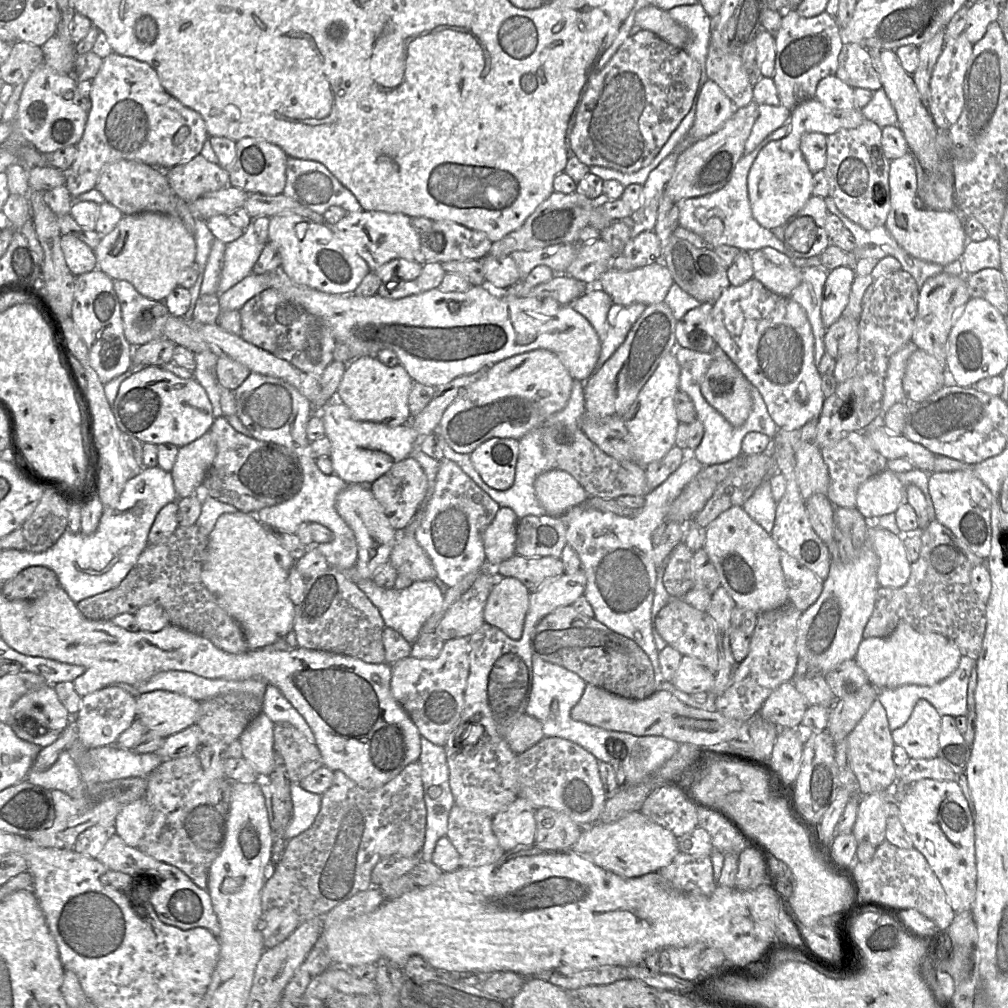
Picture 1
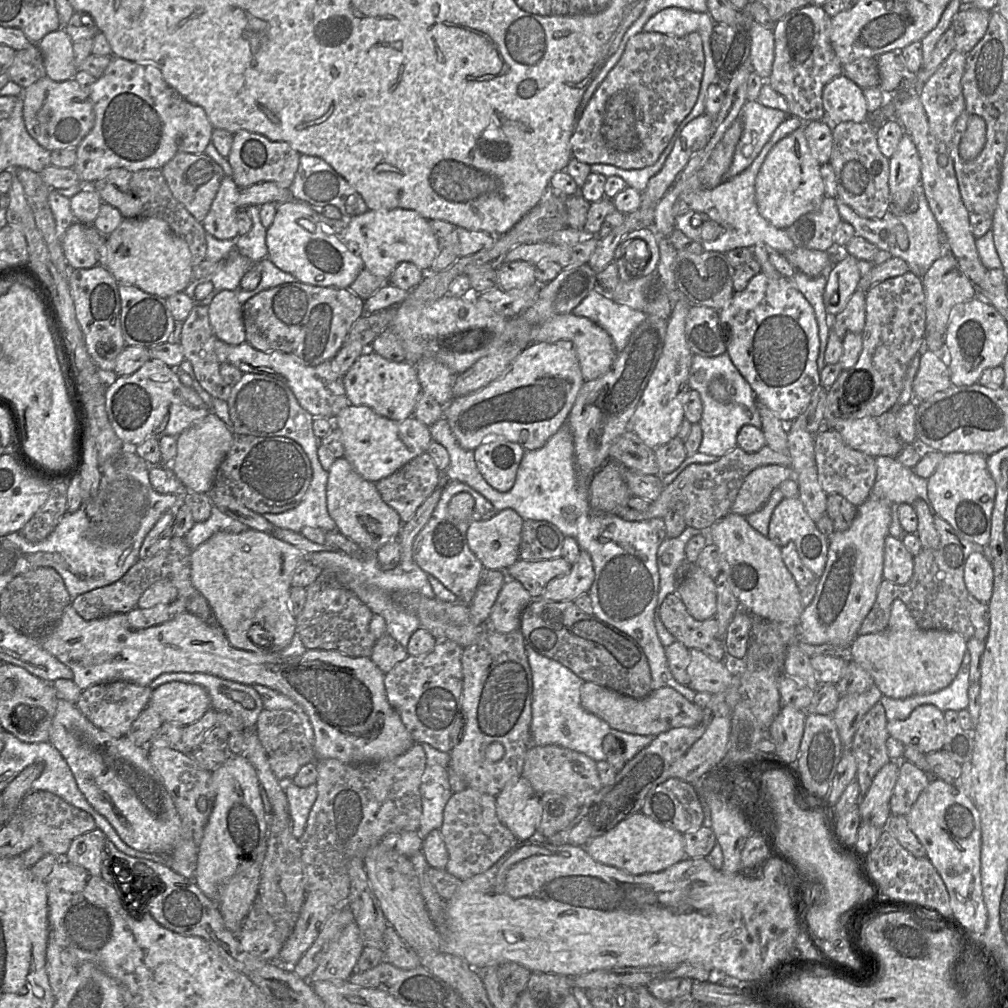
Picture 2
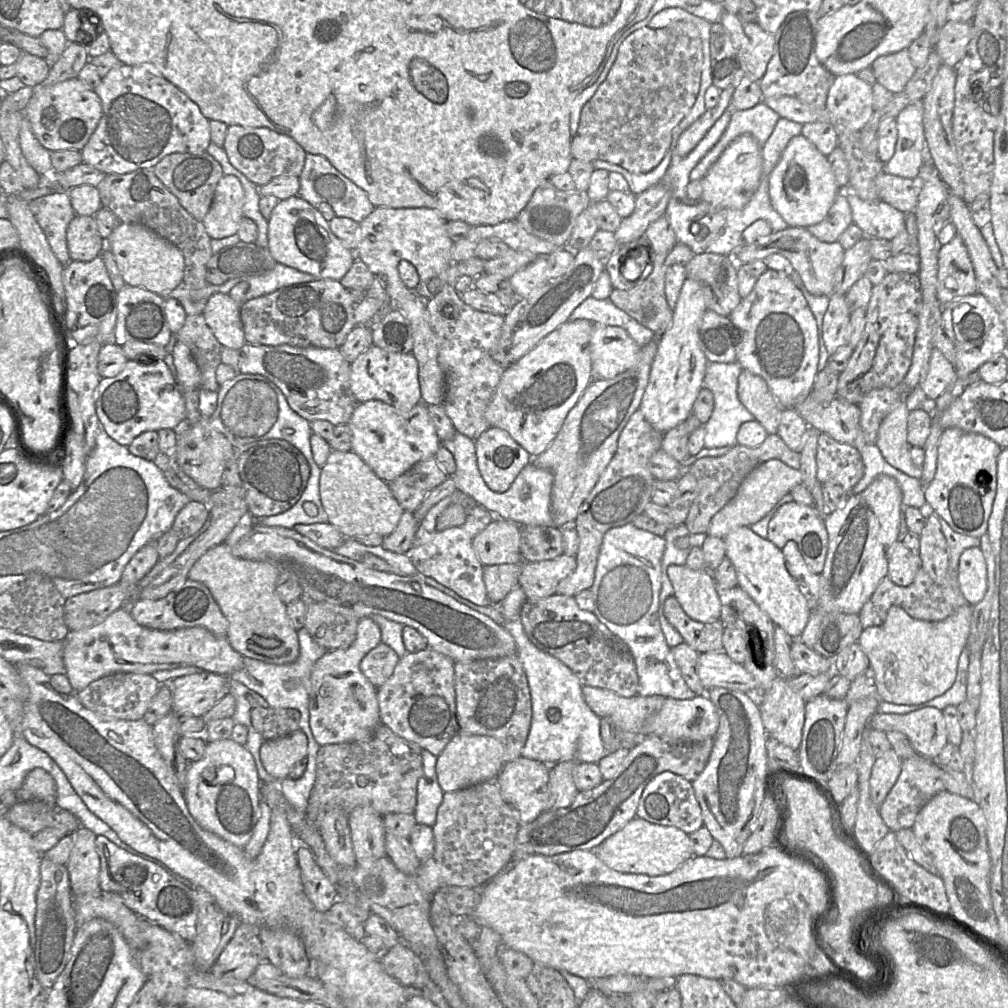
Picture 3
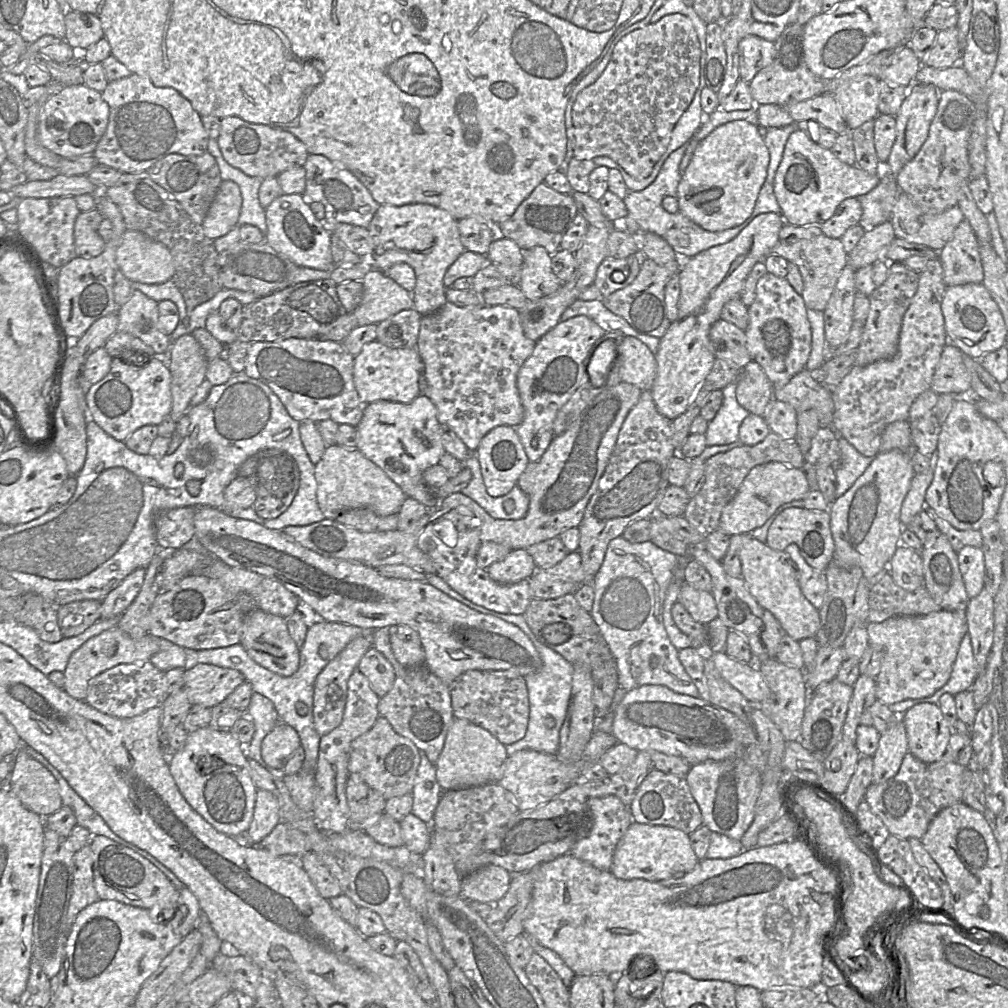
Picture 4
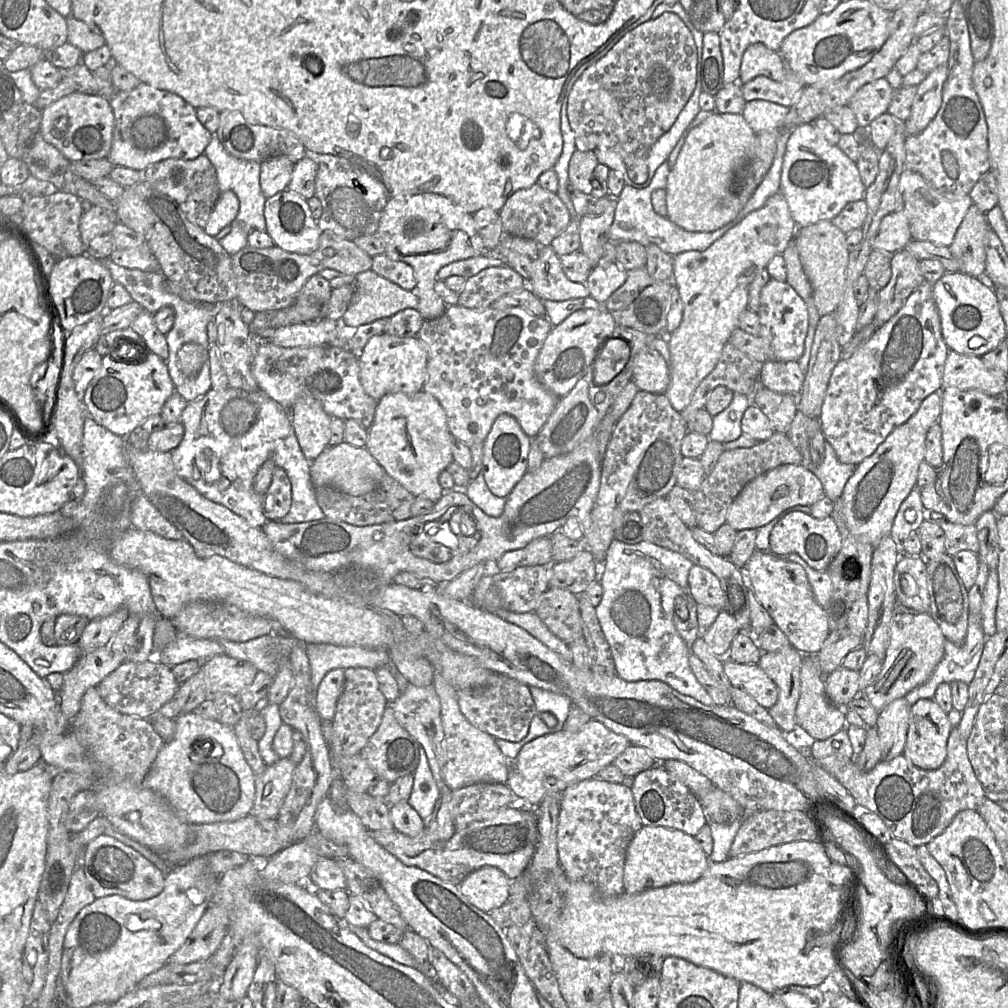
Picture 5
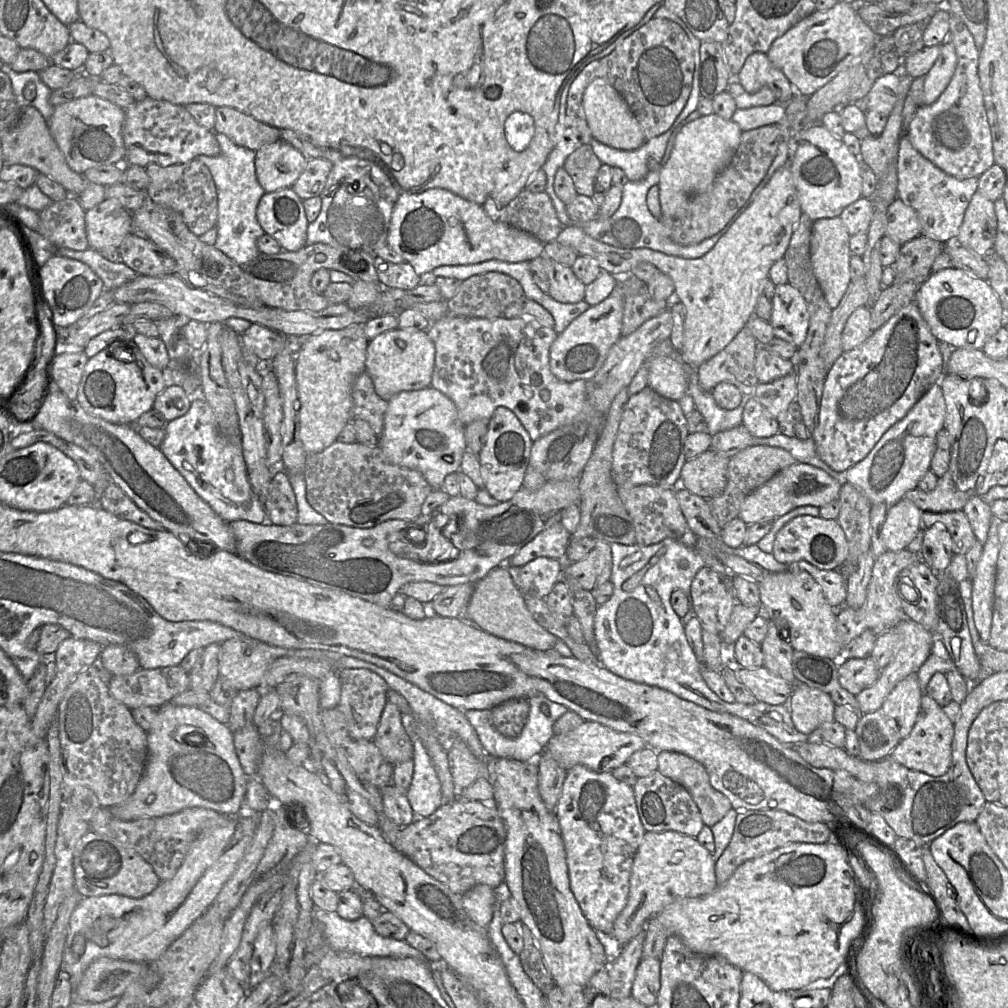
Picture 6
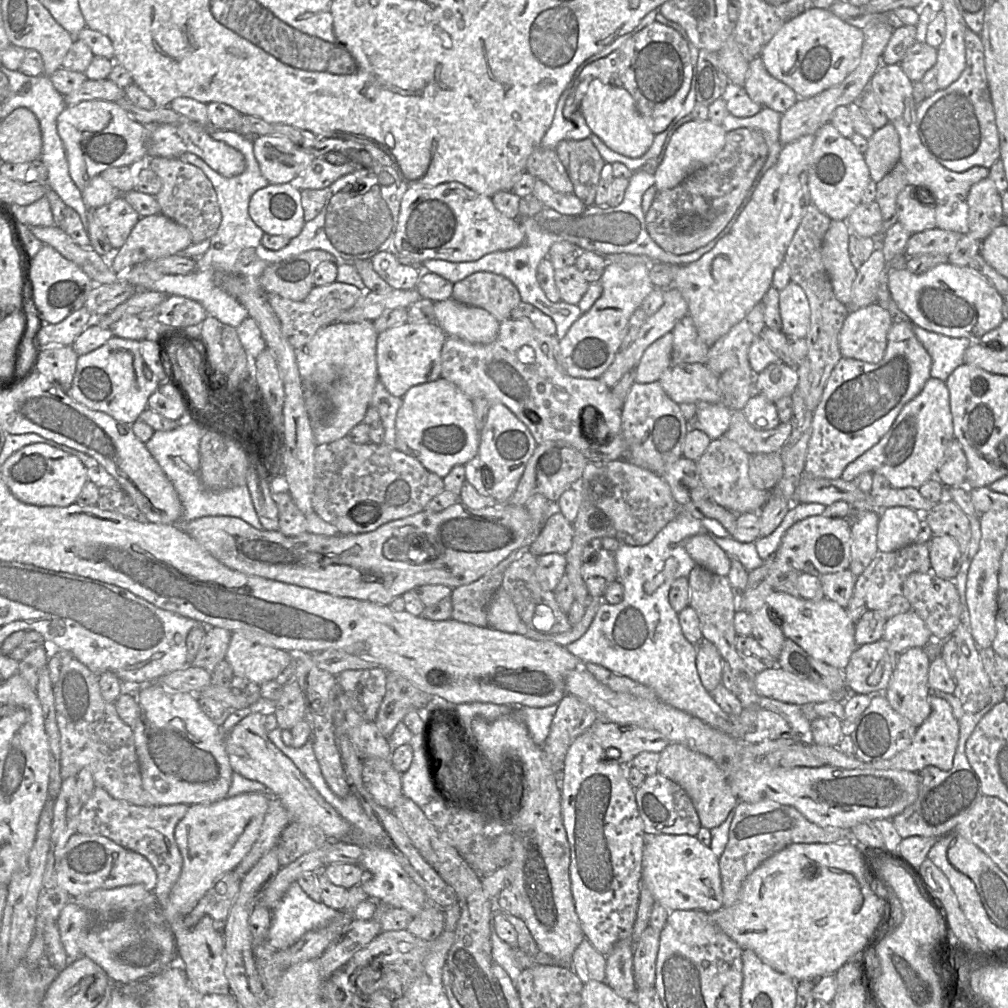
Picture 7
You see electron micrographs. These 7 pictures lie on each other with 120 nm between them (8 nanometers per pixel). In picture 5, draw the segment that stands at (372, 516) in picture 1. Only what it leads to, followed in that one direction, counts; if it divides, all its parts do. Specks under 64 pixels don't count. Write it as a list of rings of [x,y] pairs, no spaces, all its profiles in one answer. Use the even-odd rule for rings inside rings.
[[[347,442],[325,448],[310,462],[310,476],[315,487],[331,486],[353,496],[374,490],[386,473],[366,447],[356,447]]]

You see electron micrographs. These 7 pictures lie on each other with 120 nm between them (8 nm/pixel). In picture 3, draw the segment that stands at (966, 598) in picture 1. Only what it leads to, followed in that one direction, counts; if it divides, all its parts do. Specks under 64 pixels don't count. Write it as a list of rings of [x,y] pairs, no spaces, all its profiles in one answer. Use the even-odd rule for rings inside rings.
[[[937,518],[948,548],[949,564],[945,580],[941,584],[934,582],[922,567],[919,568],[914,581],[908,586],[896,585],[888,576],[885,576],[859,612],[863,629],[881,625],[887,617],[889,608],[893,605],[903,608],[915,619],[937,622],[946,619],[959,607],[968,603],[959,586],[959,559],[964,550],[970,547],[980,547],[980,538],[957,533],[944,519]]]

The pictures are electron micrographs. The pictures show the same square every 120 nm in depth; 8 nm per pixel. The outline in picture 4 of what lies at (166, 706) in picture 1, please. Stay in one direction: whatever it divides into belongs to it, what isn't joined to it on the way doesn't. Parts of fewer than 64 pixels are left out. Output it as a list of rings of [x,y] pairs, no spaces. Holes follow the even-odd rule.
[[[199,663],[184,672],[184,685],[192,706],[213,708],[245,682],[237,670]]]

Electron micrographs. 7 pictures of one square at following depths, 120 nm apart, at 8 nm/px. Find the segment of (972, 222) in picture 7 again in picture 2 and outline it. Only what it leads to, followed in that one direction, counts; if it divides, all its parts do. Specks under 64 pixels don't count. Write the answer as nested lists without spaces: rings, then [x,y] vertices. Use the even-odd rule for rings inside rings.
[[[948,252],[936,260],[922,278],[925,293],[925,336],[924,347],[935,354],[946,354],[946,332],[954,306],[977,296],[977,287],[961,270],[956,258]]]

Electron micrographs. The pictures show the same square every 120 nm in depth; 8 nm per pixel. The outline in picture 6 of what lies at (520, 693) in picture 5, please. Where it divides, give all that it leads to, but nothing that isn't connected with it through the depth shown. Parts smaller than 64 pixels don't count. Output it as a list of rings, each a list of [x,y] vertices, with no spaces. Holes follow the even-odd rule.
[[[528,698],[507,700],[491,708],[491,723],[502,735],[515,738],[527,722],[529,709]]]

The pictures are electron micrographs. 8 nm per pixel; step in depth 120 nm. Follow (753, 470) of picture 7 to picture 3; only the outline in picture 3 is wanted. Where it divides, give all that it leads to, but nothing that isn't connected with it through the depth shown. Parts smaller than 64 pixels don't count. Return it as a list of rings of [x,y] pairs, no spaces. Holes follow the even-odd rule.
[[[768,434],[764,442],[755,448],[737,444],[724,455],[703,457],[694,462],[686,469],[695,476],[698,486],[697,497],[685,520],[688,530],[694,534],[707,533],[712,518],[736,495],[743,479],[755,467],[770,459],[781,460],[794,469],[800,468],[800,453],[791,450],[778,434]]]

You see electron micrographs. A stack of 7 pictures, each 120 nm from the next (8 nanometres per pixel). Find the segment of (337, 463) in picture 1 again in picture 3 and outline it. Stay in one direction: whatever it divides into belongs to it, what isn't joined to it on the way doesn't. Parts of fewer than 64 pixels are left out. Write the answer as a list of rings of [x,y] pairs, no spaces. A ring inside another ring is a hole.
[[[368,400],[358,403],[347,424],[352,432],[352,451],[386,483],[417,462],[434,457],[441,445],[424,402],[410,410],[399,410],[381,400]]]

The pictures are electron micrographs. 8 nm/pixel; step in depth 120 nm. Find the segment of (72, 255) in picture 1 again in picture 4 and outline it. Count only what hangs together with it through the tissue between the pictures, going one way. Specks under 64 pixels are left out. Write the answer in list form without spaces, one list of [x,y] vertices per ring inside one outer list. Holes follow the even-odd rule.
[[[96,207],[79,213],[74,224],[74,246],[77,256],[93,258],[103,252],[106,242],[98,232],[103,218]]]

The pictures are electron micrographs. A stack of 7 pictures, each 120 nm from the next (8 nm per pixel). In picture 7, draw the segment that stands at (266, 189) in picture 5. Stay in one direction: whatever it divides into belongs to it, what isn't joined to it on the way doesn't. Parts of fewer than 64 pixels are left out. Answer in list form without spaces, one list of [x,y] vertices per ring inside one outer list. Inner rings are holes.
[[[282,135],[251,138],[260,172],[269,184],[294,184],[314,158]]]

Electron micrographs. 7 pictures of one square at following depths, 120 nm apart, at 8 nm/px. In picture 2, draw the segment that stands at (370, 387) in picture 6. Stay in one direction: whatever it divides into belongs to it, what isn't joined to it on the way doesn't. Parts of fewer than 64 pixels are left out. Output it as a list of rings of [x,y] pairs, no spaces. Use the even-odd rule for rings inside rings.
[[[248,342],[239,345],[229,345],[228,363],[239,368],[243,373],[259,373],[272,376],[286,384],[303,409],[313,417],[334,417],[345,407],[352,405],[346,395],[343,377],[335,372],[331,360],[310,366],[294,354],[282,351],[264,352],[251,346]]]

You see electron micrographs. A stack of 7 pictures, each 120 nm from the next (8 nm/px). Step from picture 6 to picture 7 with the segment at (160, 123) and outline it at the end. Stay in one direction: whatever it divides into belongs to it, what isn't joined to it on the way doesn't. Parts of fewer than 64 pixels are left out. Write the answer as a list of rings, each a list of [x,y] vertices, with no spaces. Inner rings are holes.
[[[197,123],[147,124],[147,158],[179,158],[183,153],[192,153],[201,158],[220,175],[230,178],[241,174],[246,167],[243,154],[224,142],[214,140],[205,126]]]

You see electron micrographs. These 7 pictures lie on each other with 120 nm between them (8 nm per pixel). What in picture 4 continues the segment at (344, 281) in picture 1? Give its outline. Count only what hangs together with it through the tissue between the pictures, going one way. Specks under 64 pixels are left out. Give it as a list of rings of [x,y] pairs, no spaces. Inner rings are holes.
[[[282,194],[265,208],[267,234],[265,242],[276,252],[284,255],[298,267],[331,271],[333,260],[330,250],[331,232],[318,221],[302,195]]]

